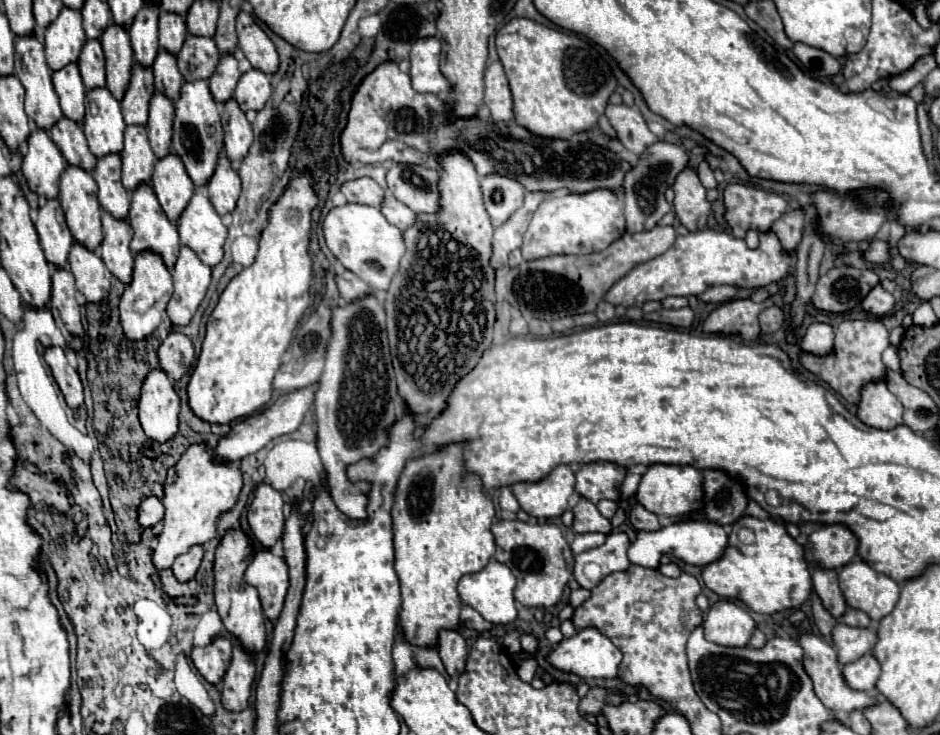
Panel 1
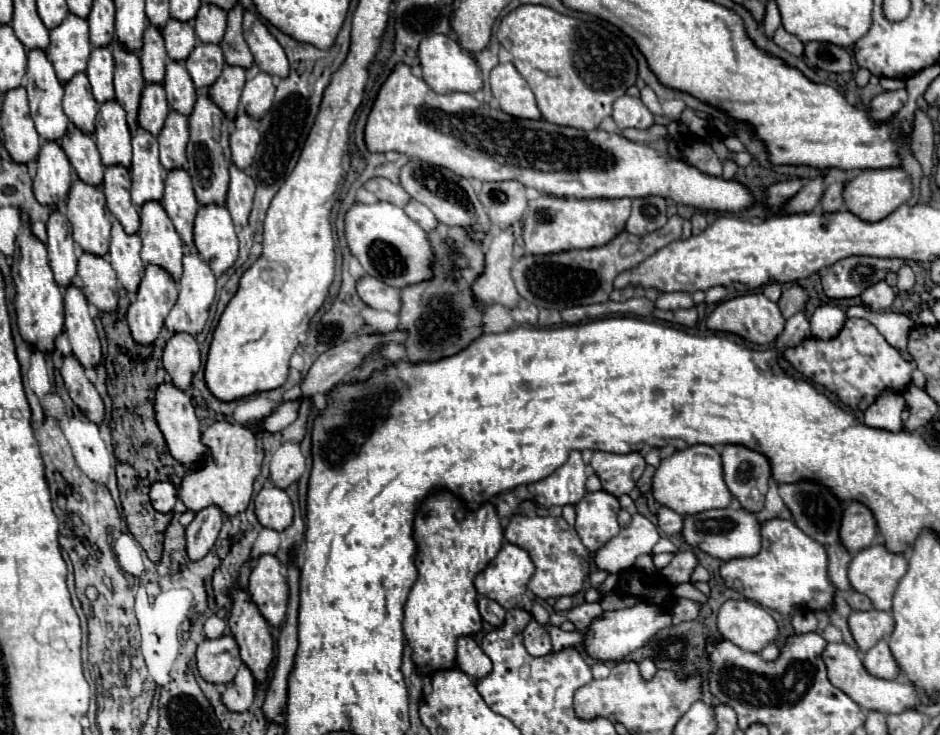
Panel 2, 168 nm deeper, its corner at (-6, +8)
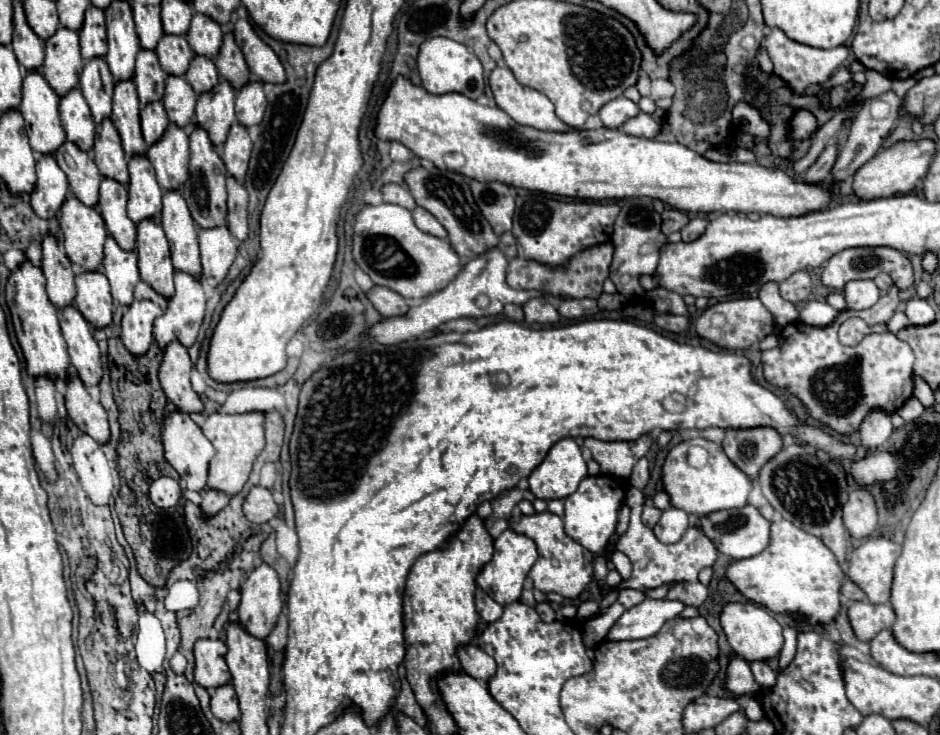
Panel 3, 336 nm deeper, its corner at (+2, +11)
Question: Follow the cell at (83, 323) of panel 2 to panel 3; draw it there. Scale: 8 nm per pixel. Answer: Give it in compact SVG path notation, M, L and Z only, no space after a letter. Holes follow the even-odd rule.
M68 306L60 310L60 328L68 344L72 366L76 368L80 380L86 388L98 386L102 378L102 360L88 322L74 306Z

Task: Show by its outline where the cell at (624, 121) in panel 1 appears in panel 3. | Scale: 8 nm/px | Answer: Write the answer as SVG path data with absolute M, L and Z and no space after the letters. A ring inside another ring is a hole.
M620 96L620 98L604 104L604 108L600 108L598 116L602 118L606 128L620 128L628 118L638 116L638 112L640 110L632 100L628 100L626 96Z

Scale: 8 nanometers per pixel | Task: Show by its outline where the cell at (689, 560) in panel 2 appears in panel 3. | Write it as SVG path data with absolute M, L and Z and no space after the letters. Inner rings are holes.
M628 488L628 496L626 496L626 504L632 508L632 516L630 516L630 526L626 530L626 534L620 536L616 548L620 552L624 552L634 570L632 570L632 576L630 580L626 582L620 582L620 588L634 588L634 590L648 590L648 588L658 588L662 584L670 584L670 582L676 582L682 586L684 592L668 592L668 598L670 600L684 600L686 606L700 606L706 596L708 596L708 590L706 586L698 580L698 574L702 568L706 566L712 566L718 558L718 550L716 546L712 544L712 540L702 532L698 530L696 526L690 526L688 532L684 534L684 538L676 544L662 544L652 530L642 530L640 534L634 536L634 526L644 526L642 520L640 520L640 514L642 514L642 506L644 506L644 494L638 490L638 488Z

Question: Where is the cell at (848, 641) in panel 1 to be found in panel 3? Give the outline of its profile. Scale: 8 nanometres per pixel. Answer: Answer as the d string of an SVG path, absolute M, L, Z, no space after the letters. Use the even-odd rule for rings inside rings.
M852 602L852 606L848 608L848 616L854 634L864 642L872 640L880 630L890 628L896 620L896 614L888 602L878 606L870 602Z

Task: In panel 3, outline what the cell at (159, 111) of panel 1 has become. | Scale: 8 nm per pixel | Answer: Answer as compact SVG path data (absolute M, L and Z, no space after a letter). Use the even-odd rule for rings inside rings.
M170 124L164 136L154 146L150 146L148 160L156 170L156 180L162 190L180 190L188 178L188 132Z

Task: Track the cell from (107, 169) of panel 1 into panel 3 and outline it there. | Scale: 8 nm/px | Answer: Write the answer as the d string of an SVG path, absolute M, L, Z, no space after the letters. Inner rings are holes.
M104 178L100 184L100 202L98 212L104 218L108 234L116 240L116 244L124 250L134 250L136 246L136 224L126 214L128 192L126 186Z

